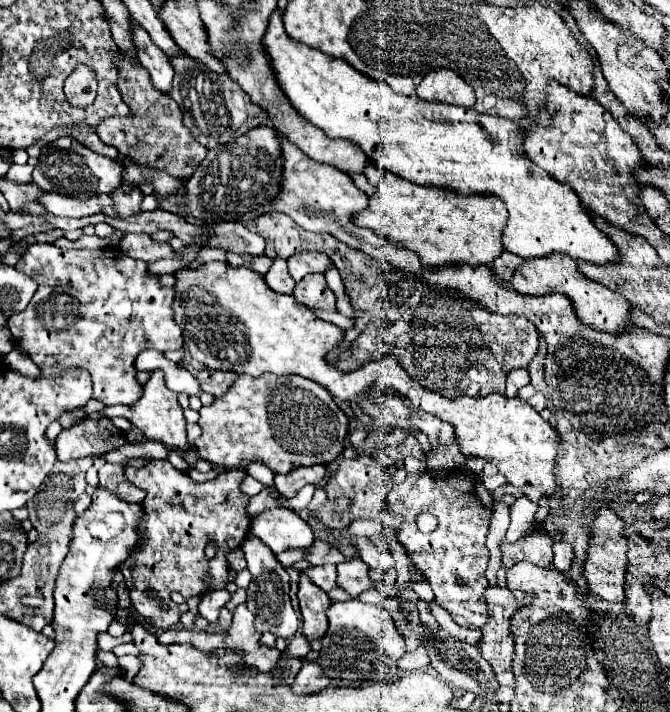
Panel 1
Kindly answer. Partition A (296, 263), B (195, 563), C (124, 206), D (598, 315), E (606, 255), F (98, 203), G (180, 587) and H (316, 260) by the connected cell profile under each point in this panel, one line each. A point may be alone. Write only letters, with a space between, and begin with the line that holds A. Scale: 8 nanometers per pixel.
A H
B G
C
D
E
F

